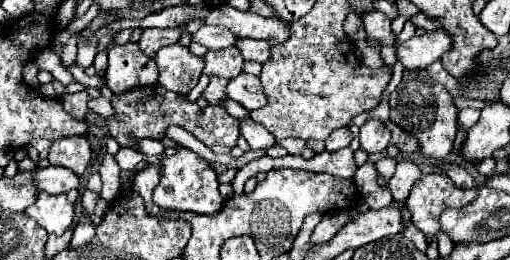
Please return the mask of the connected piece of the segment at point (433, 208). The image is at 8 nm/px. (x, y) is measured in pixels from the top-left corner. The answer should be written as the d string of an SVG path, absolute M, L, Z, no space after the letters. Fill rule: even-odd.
M426 175L416 183L406 201L412 223L424 233L426 243L434 243L442 231L438 219L444 209L462 209L476 199L476 189L456 189L446 175Z

